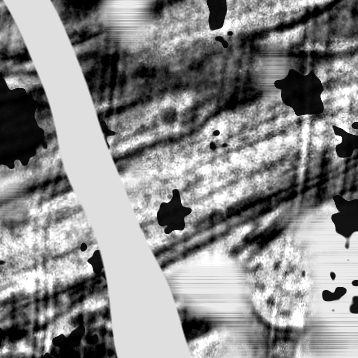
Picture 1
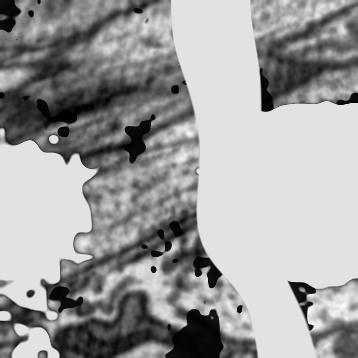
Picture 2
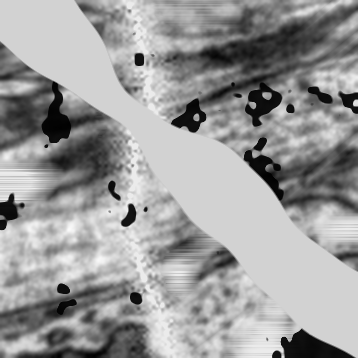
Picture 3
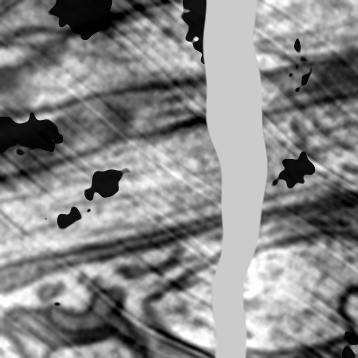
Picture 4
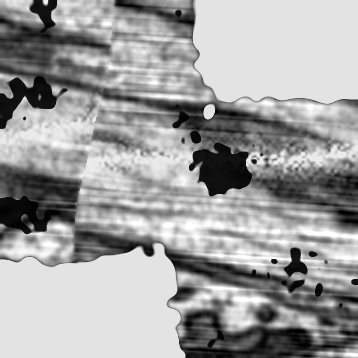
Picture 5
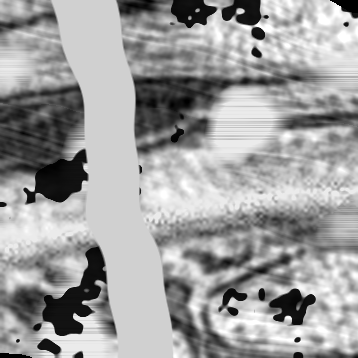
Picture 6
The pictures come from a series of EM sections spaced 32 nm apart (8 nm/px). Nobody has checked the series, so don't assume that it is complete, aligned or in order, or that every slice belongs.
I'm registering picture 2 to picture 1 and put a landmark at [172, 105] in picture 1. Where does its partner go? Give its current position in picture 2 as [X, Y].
[120, 116]

